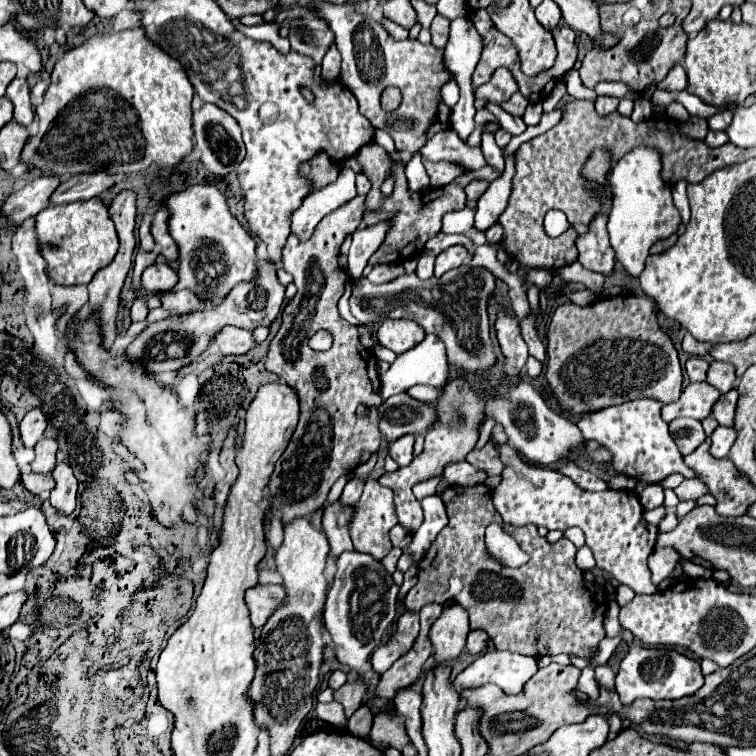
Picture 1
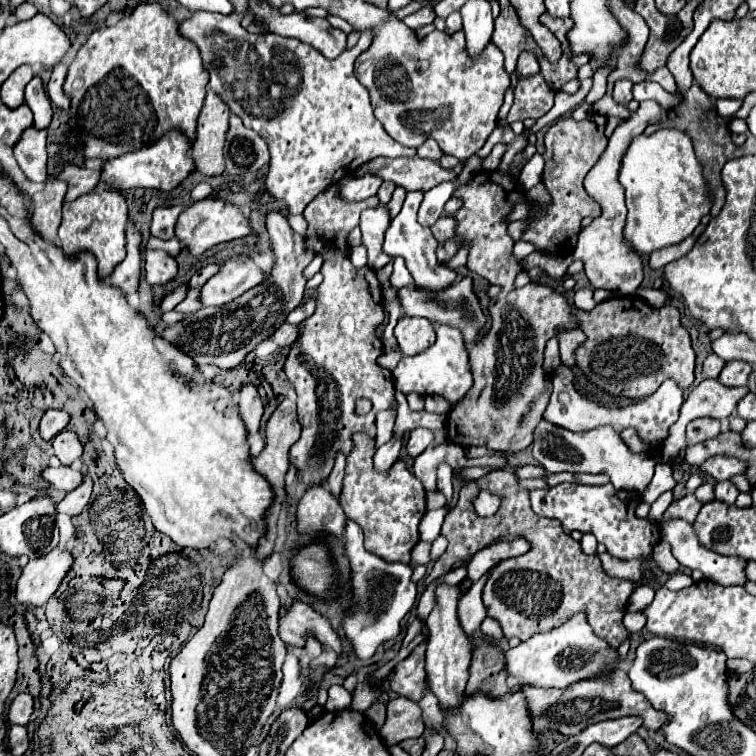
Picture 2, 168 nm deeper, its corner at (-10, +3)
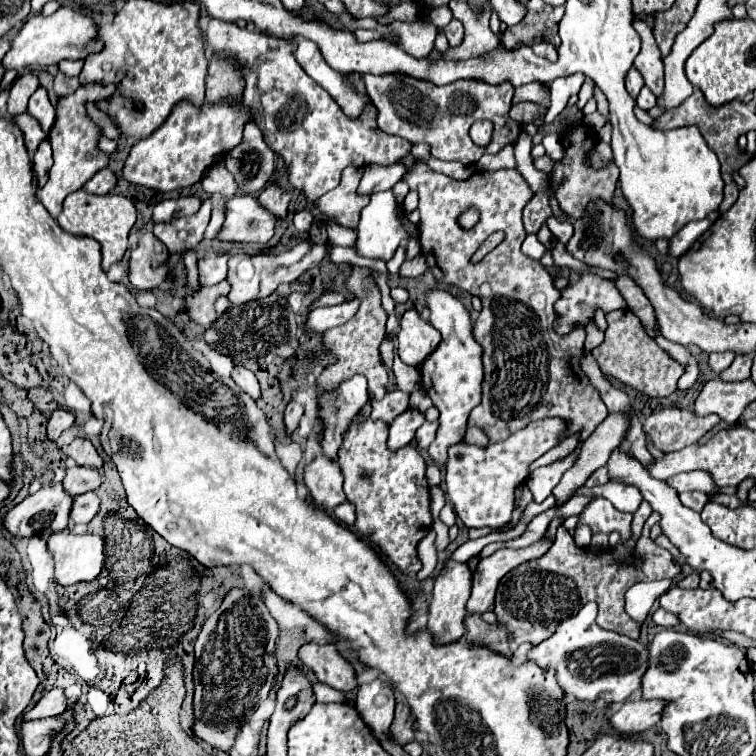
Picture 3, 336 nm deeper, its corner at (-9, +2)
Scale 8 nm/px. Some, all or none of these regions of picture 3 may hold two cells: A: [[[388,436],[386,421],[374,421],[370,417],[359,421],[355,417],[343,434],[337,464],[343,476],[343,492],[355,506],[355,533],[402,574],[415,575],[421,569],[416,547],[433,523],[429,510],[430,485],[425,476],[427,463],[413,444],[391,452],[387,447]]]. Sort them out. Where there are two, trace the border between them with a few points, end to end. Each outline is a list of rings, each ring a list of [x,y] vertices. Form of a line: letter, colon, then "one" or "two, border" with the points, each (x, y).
A: one

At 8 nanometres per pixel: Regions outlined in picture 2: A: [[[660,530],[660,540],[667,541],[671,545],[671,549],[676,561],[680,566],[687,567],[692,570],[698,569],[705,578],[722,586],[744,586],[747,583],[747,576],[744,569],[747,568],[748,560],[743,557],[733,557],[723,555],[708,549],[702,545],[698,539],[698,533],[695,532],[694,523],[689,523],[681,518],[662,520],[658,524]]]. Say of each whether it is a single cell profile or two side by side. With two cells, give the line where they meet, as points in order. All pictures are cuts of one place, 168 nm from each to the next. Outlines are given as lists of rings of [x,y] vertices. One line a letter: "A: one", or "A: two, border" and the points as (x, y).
A: one

